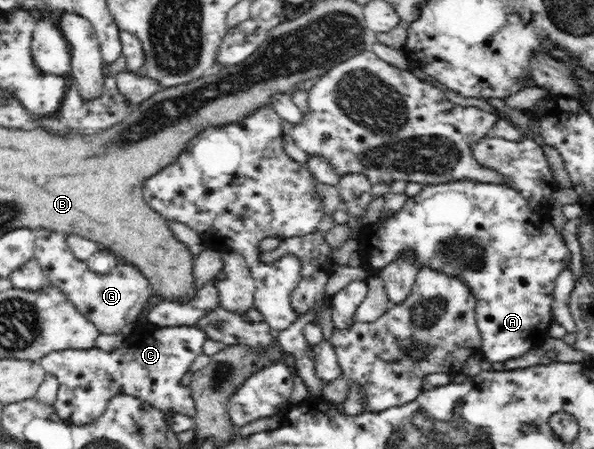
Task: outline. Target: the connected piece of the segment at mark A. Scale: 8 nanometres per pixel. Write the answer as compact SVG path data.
M471 180L463 181L453 181L443 184L435 185L424 185L419 194L415 196L408 197L403 208L399 211L399 214L389 217L389 220L383 224L383 226L373 226L371 228L367 227L365 234L363 234L363 250L365 252L360 252L361 256L361 266L365 270L368 268L383 268L387 264L391 263L395 257L398 257L405 249L413 251L413 254L417 255L417 264L419 268L429 265L437 270L447 272L449 274L457 274L467 285L469 285L472 294L477 298L477 304L475 307L475 324L477 330L482 336L482 348L480 350L480 355L488 362L495 366L499 366L504 360L515 359L518 356L524 355L527 351L536 350L537 346L542 346L544 340L548 337L549 325L553 321L551 317L551 312L549 311L551 306L552 292L553 292L553 282L557 278L557 274L561 272L566 266L570 266L571 253L563 239L561 239L561 234L557 233L557 230L553 228L550 223L549 214L542 214L539 210L533 210L529 208L528 200L522 194L510 187L508 184L501 183L479 183Z

